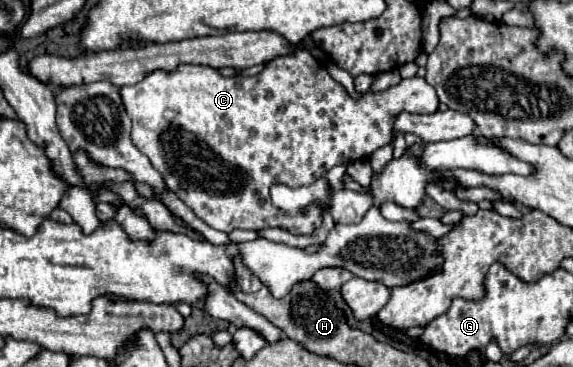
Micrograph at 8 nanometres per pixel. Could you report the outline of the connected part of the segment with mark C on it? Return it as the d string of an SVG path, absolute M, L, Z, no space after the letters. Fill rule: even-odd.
M303 48L273 58L255 76L225 78L205 66L179 66L173 74L159 70L133 86L123 86L121 96L133 120L131 134L135 146L161 170L167 186L205 224L221 232L283 228L297 236L313 234L321 226L323 208L319 202L311 202L303 212L291 216L273 206L269 194L273 184L285 184L289 188L309 186L337 164L369 160L377 148L391 144L393 124L401 112L433 114L439 106L433 86L419 76L401 80L383 92L361 94L355 100L329 76L327 68Z

